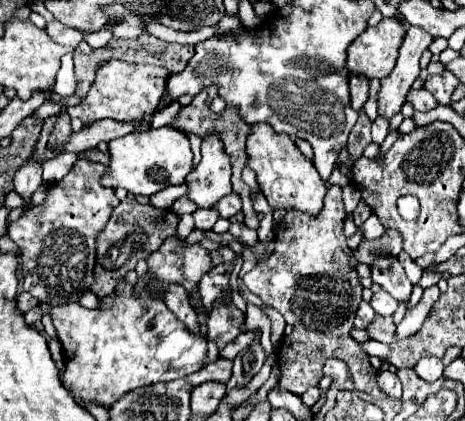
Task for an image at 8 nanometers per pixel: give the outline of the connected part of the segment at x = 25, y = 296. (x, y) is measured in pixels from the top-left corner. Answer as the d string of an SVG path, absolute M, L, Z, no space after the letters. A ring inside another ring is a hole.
M21 292L19 294L19 298L17 298L17 308L25 314L27 310L31 310L33 306L37 306L39 304L39 300L37 298L33 298L29 292Z

